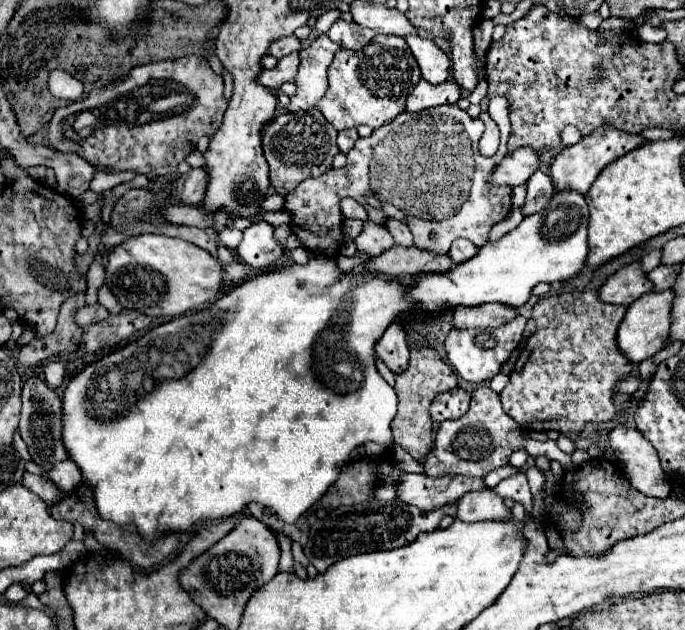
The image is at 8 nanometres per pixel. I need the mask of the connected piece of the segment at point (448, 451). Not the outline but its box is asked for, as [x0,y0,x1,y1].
[425,385,571,477]

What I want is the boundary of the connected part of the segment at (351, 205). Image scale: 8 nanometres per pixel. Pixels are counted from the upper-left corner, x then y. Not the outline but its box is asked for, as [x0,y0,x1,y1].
[341,197,369,221]

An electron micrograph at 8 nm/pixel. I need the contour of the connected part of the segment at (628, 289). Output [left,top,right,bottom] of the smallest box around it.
[599,263,653,307]

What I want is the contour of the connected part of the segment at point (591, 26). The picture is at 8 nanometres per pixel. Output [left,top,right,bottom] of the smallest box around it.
[577,13,603,31]

